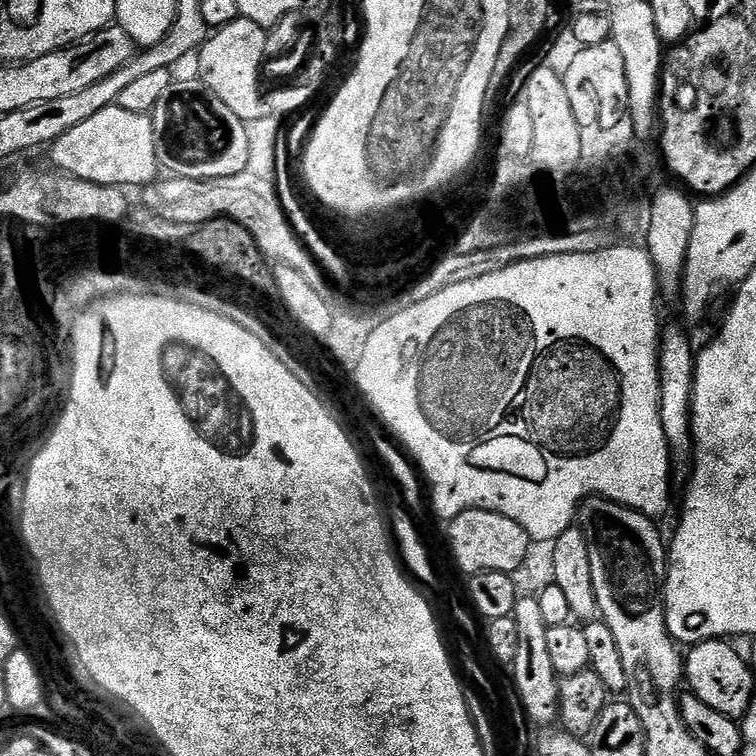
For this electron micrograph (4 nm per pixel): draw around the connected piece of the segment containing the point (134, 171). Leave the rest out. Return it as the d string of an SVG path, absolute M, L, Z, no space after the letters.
M114 103L87 122L74 126L74 130L62 134L50 145L52 160L57 169L95 184L147 186L157 179L156 173L156 125L149 113L134 113Z

